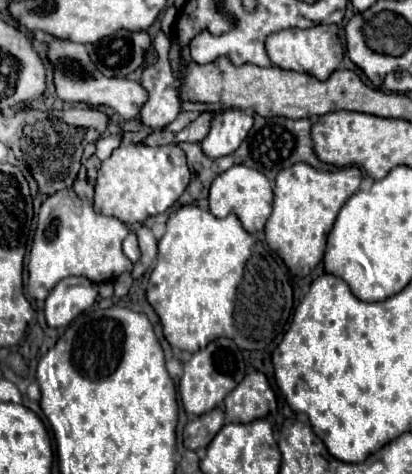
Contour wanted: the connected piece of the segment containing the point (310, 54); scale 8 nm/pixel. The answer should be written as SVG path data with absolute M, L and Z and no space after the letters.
M318 24L312 28L294 28L294 30L280 30L266 38L266 52L274 66L294 72L308 72L318 80L326 80L342 62L344 46L338 36L336 24Z

